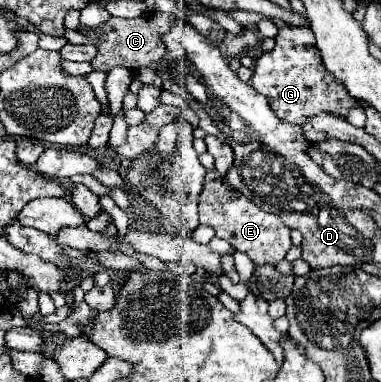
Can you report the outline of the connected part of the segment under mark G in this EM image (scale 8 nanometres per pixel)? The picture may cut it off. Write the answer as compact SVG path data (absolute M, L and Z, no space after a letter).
M278 20L278 36L276 36L276 46L268 52L260 52L254 64L254 76L252 76L252 86L266 96L268 106L272 112L290 124L300 124L308 116L320 114L320 112L334 112L346 118L348 110L352 106L358 106L354 98L348 96L344 84L336 80L322 64L320 52L316 48L314 32L310 28L292 28L284 22Z

